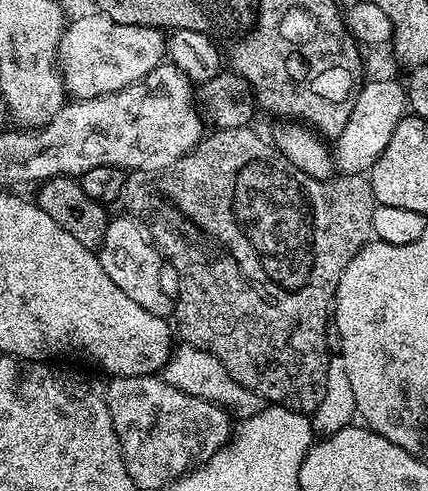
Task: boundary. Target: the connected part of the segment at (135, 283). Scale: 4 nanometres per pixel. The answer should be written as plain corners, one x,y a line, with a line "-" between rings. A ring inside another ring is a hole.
111,218
107,222
100,240
100,246
96,251
98,264
102,266
102,271
112,281
112,285
116,285
116,289
123,291
128,297
132,297
132,301
136,301
136,305
140,305
144,309
148,309
148,313
169,316
172,311
172,299
162,288
162,267
164,271
164,260
158,253
157,247
149,242
147,236
140,230
139,224
133,218
126,219

